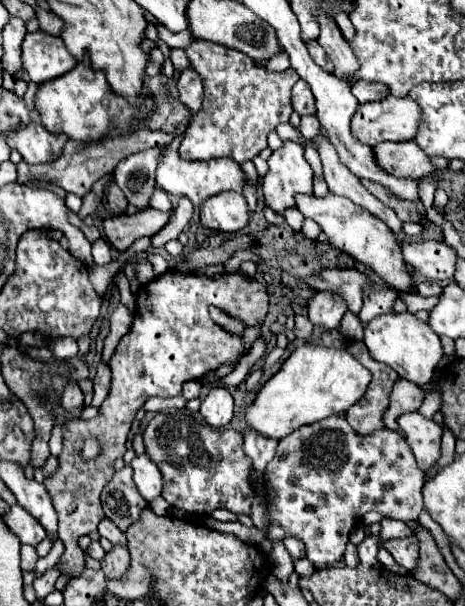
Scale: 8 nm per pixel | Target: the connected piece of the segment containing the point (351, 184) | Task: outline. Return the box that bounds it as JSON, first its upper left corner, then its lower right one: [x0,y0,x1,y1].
[312,129,404,233]

